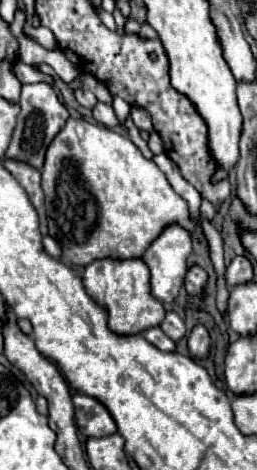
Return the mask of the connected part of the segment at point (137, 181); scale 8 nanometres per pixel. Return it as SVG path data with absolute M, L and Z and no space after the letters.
M68 118L66 126L54 136L54 142L50 142L46 150L46 160L42 168L42 186L54 186L54 174L58 174L58 158L62 158L62 154L66 154L66 158L74 158L74 162L82 166L82 174L86 174L86 182L90 182L90 190L94 190L94 194L98 194L98 202L102 202L102 226L98 226L98 230L90 234L90 242L86 242L86 246L70 246L70 250L62 250L64 252L62 262L70 266L88 266L92 260L106 256L140 258L144 250L156 240L156 236L168 224L178 222L188 232L196 228L196 224L188 216L186 200L172 190L170 182L158 170L158 166L152 160L146 160L128 136L122 136L102 124L90 124L84 118Z

